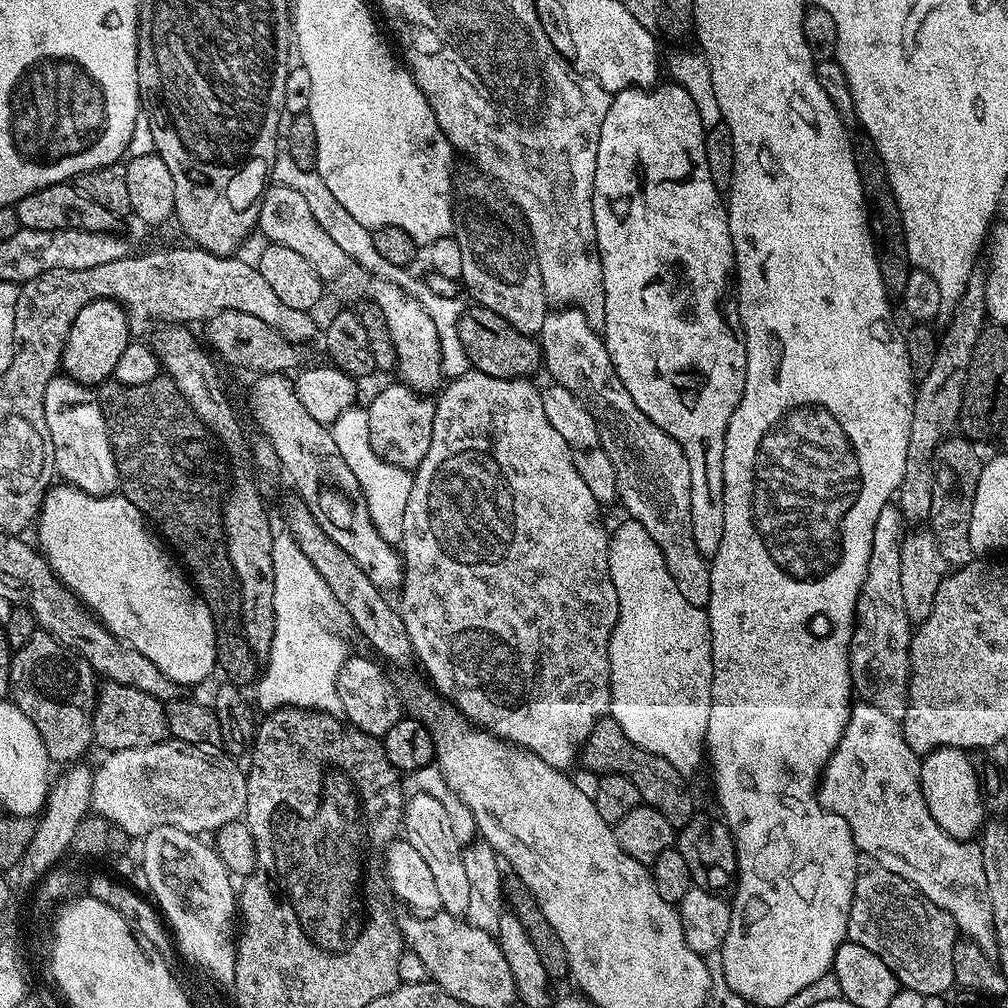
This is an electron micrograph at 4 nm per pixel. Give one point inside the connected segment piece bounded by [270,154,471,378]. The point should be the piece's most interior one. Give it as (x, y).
(356, 239)

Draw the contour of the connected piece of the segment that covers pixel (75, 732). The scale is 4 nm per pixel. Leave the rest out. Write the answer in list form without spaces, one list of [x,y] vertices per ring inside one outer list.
[[[37,630],[26,642],[26,646],[15,649],[12,658],[12,669],[8,675],[10,696],[22,714],[37,727],[42,742],[46,746],[46,754],[52,762],[60,766],[69,762],[76,762],[88,747],[93,747],[92,738],[92,709],[95,708],[98,699],[97,673],[79,656],[70,654],[67,648],[60,645],[50,633]]]

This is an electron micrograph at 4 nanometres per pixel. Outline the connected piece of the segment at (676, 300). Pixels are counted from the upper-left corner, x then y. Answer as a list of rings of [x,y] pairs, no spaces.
[[[675,82],[661,83],[650,88],[624,88],[612,97],[610,110],[606,110],[606,122],[602,122],[602,134],[598,142],[598,162],[594,174],[594,226],[596,227],[596,245],[600,251],[600,265],[604,279],[604,309],[606,322],[602,329],[604,345],[610,354],[610,362],[614,362],[614,370],[630,390],[630,398],[686,454],[686,462],[690,466],[690,514],[694,542],[703,556],[711,558],[718,554],[718,546],[722,546],[722,530],[724,529],[724,479],[722,478],[722,458],[724,457],[724,435],[728,429],[730,418],[738,406],[746,386],[746,342],[744,327],[740,325],[740,310],[738,297],[734,291],[734,273],[736,271],[736,251],[730,238],[728,225],[728,210],[721,189],[714,186],[710,178],[710,166],[706,166],[705,129],[702,118],[698,118],[698,106],[694,106],[694,98],[682,90]]]

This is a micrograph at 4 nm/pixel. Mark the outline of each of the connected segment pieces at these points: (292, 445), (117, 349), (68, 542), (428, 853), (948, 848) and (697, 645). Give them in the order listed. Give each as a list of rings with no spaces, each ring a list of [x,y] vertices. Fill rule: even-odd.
[[[260,374],[248,396],[252,407],[251,419],[272,444],[279,467],[292,478],[299,499],[314,514],[318,526],[366,570],[366,578],[381,590],[399,589],[404,582],[404,561],[401,553],[376,529],[377,517],[368,507],[368,500],[356,477],[356,472],[346,466],[346,458],[338,450],[329,425],[314,422],[306,406],[298,402],[296,385],[284,374]]]
[[[95,300],[78,310],[78,318],[70,326],[70,334],[60,355],[63,375],[79,384],[97,386],[115,373],[122,350],[130,343],[128,314],[116,300]]]
[[[60,482],[49,487],[44,495],[34,520],[35,528],[35,547],[53,576],[109,632],[138,650],[138,654],[150,658],[163,676],[178,686],[184,686],[200,684],[212,671],[217,671],[215,622],[211,612],[206,602],[200,599],[200,593],[194,590],[189,577],[184,577],[176,569],[177,561],[162,547],[134,502],[122,494],[91,496],[73,484]]]
[[[413,791],[407,797],[404,806],[402,836],[426,861],[426,867],[430,869],[438,889],[438,895],[442,898],[443,911],[463,918],[466,914],[466,905],[470,902],[470,882],[466,875],[466,866],[462,866],[464,849],[456,837],[452,816],[446,814],[446,806],[442,806],[438,798],[430,798],[430,794]]]
[[[853,703],[846,730],[834,754],[830,754],[828,765],[824,767],[818,781],[818,799],[827,812],[846,818],[846,826],[850,826],[857,853],[882,862],[886,870],[894,870],[894,874],[906,878],[906,882],[910,882],[922,895],[930,898],[934,906],[946,910],[946,914],[954,918],[957,929],[967,939],[982,946],[987,956],[995,957],[994,914],[990,910],[990,894],[986,892],[982,850],[979,843],[972,840],[950,838],[950,834],[946,834],[946,830],[942,830],[938,822],[934,822],[934,814],[930,814],[926,798],[922,794],[920,761],[921,757],[904,737],[901,721],[890,718],[890,714],[878,710],[878,706],[873,704]]]
[[[624,518],[616,529],[611,529],[608,557],[610,578],[614,578],[614,590],[618,590],[618,622],[608,647],[611,719],[622,726],[630,742],[658,758],[666,758],[678,774],[692,778],[702,764],[712,705],[712,635],[708,613],[682,598],[682,590],[678,590],[678,582],[674,582],[666,566],[658,542],[654,542],[654,538],[646,534],[646,526],[636,520]]]

